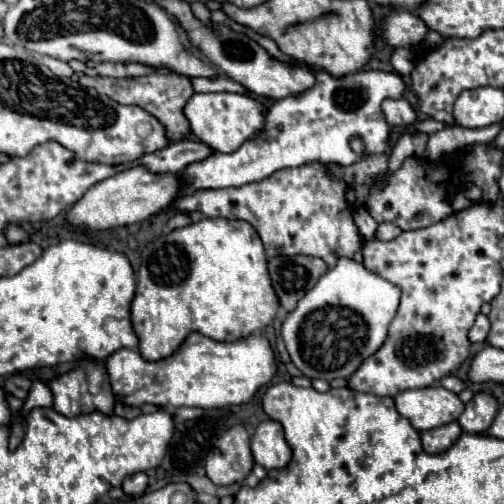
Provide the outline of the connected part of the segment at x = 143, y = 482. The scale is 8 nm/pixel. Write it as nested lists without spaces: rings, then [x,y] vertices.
[[[134,473],[134,475],[124,479],[122,489],[126,495],[142,495],[146,491],[146,485],[148,485],[146,473]]]

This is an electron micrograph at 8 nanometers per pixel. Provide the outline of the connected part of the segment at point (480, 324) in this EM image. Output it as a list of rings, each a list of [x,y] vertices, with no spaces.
[[[480,313],[480,315],[476,317],[470,333],[468,333],[468,339],[470,339],[472,343],[484,343],[486,337],[488,337],[488,331],[490,331],[490,321],[488,321],[486,315]]]

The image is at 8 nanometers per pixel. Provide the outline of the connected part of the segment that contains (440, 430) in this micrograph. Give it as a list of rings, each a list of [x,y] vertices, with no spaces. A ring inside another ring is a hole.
[[[448,423],[430,431],[422,433],[422,447],[426,453],[442,453],[446,449],[450,449],[458,437],[460,437],[462,429],[458,423]]]

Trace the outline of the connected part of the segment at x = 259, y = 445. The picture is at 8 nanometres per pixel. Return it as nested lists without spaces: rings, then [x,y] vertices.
[[[264,421],[252,435],[252,455],[264,469],[282,469],[292,459],[292,449],[284,439],[284,429],[278,421]]]

